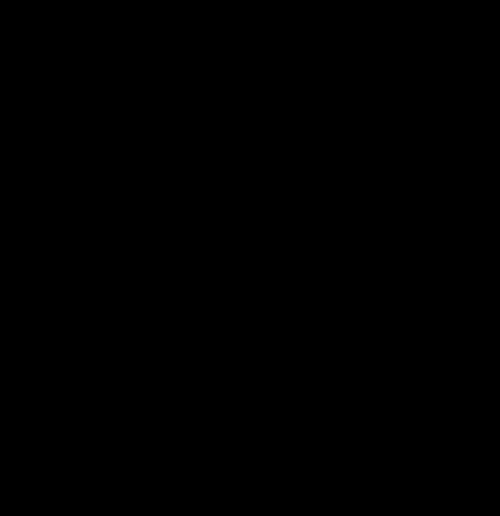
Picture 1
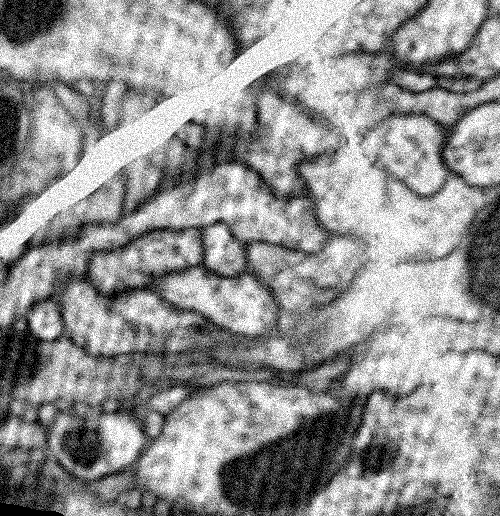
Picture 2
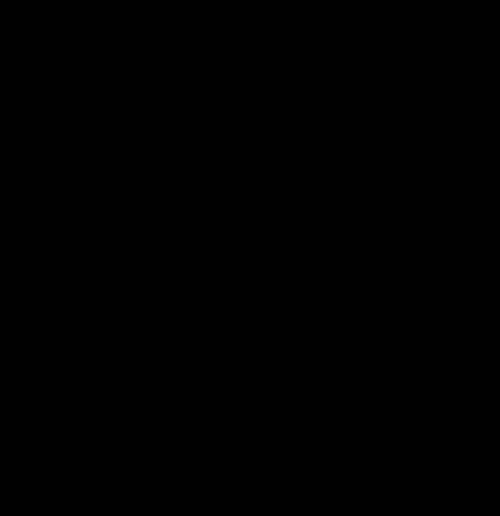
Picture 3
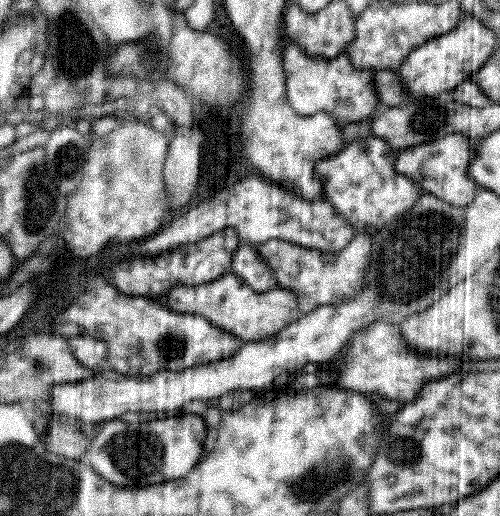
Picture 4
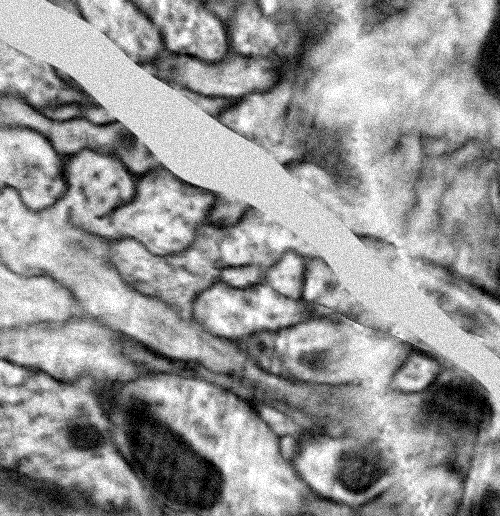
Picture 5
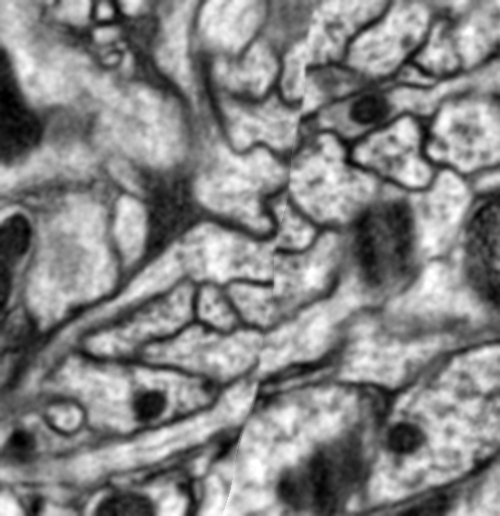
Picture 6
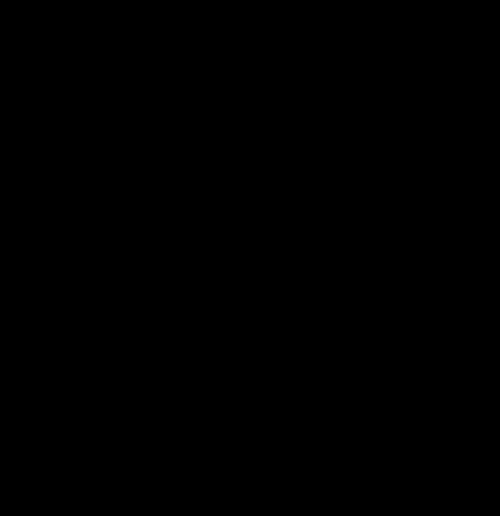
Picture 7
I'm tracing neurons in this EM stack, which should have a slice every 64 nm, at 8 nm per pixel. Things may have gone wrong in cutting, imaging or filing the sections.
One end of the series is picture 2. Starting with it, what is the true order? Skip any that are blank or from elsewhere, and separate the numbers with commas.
2, 5, 6, 4

